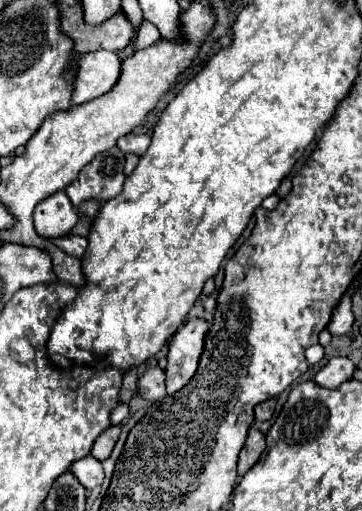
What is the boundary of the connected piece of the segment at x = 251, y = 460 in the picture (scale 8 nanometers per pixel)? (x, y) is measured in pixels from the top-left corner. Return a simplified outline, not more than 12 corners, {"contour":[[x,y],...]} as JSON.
{"contour":[[251,428],[239,454],[239,476],[259,460],[265,450],[263,432]]}

